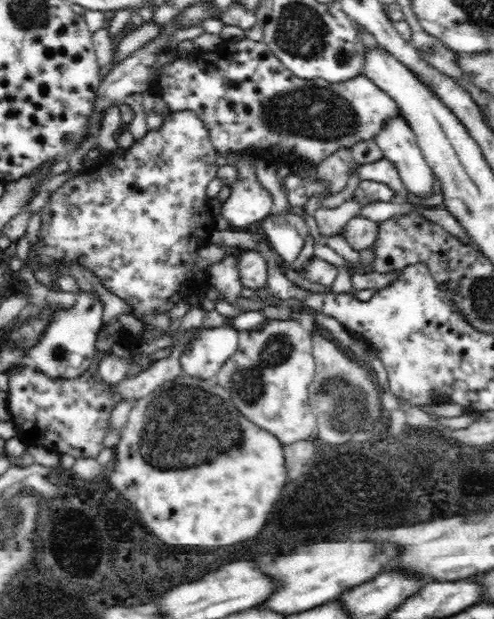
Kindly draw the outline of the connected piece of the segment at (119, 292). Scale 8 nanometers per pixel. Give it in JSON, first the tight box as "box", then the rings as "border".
{"box":[38,111,218,336],"border":[[[192,111],[176,112],[168,118],[164,118],[164,126],[160,132],[149,132],[140,140],[140,144],[134,144],[124,158],[112,166],[112,176],[82,176],[78,178],[72,177],[62,184],[54,193],[49,196],[46,208],[43,209],[41,222],[42,228],[40,229],[40,244],[38,244],[38,254],[44,258],[44,262],[48,262],[50,266],[54,263],[74,263],[90,269],[102,282],[108,291],[116,294],[116,296],[128,301],[135,309],[135,318],[142,318],[141,322],[150,324],[156,328],[156,336],[164,334],[164,330],[168,329],[168,316],[154,316],[154,312],[166,302],[169,296],[172,296],[180,288],[188,286],[186,276],[190,272],[190,268],[194,266],[194,257],[200,246],[206,246],[208,236],[212,230],[212,220],[210,214],[200,214],[200,212],[210,212],[208,208],[208,200],[206,196],[206,186],[217,177],[218,166],[216,165],[216,150],[212,148],[211,140],[209,139],[209,132],[206,130],[205,124],[198,118],[197,114]]]}

